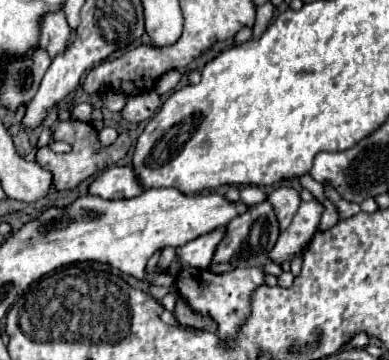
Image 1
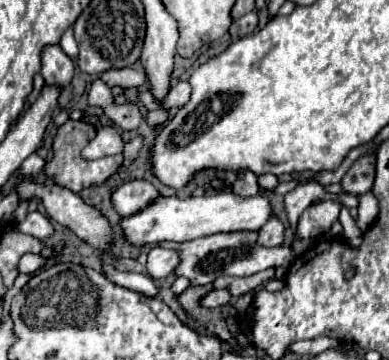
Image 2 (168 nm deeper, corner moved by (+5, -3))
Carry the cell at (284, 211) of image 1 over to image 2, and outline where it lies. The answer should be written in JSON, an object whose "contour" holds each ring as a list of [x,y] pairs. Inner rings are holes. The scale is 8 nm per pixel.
{"contour":[[[271,215],[269,221],[259,229],[259,241],[265,247],[279,247],[285,239],[285,227],[277,215]]]}

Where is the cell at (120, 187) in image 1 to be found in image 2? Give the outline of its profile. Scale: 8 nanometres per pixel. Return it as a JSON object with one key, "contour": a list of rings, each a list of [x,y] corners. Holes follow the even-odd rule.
{"contour":[[[133,179],[123,183],[111,193],[111,203],[121,217],[127,217],[129,213],[137,213],[137,209],[143,209],[145,205],[149,205],[149,201],[153,201],[153,197],[157,195],[159,191],[149,181]]]}

